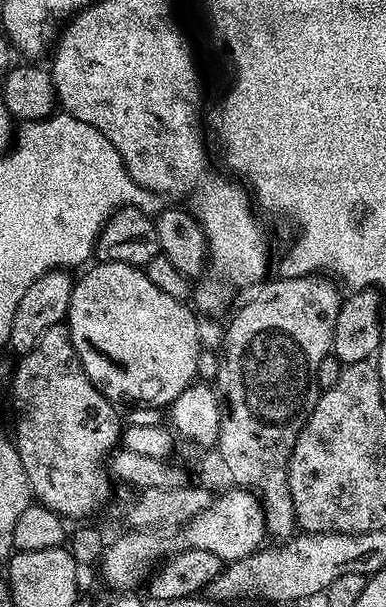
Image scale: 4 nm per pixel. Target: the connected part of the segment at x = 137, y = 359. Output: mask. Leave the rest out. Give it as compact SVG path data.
M102 261L90 264L85 271L81 278L76 278L67 318L69 338L83 371L87 371L91 383L108 401L133 401L134 406L172 406L174 399L190 388L197 376L196 361L202 347L194 310L189 310L186 302L171 299L171 295L159 291L159 287L147 279L144 268L136 265Z

